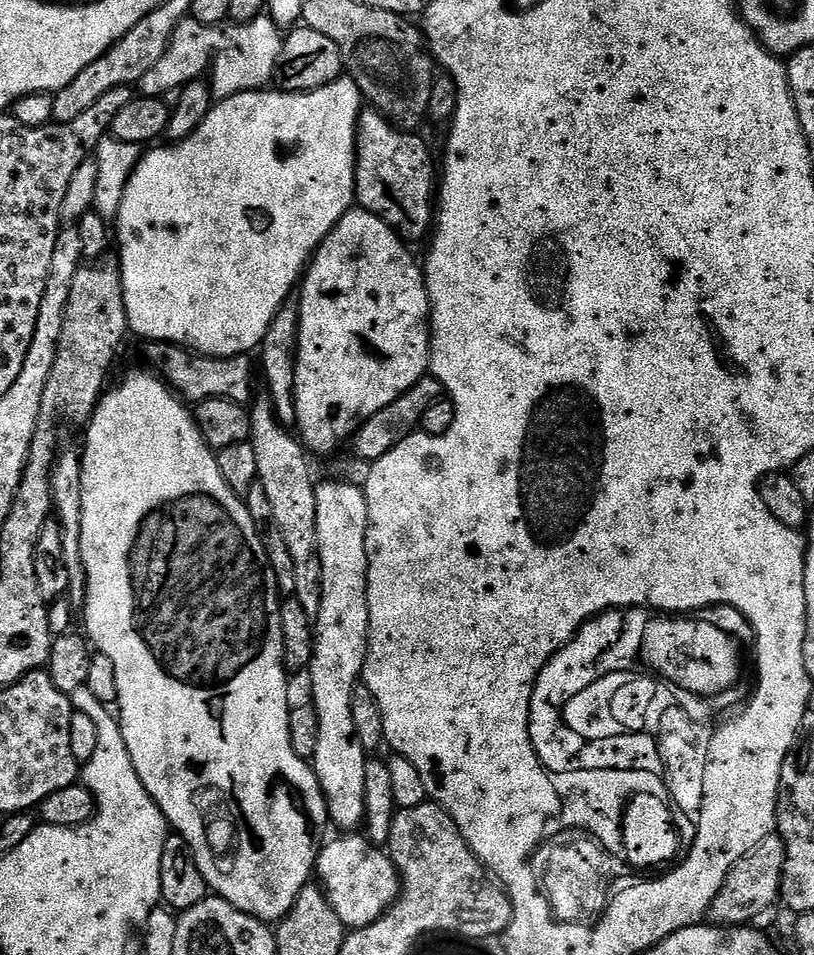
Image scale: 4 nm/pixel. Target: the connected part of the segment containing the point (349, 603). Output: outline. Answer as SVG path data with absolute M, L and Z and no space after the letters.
M328 480L325 484L322 482L316 484L316 529L318 530L318 542L316 543L316 553L320 556L320 590L318 593L318 599L320 599L320 609L314 612L314 639L312 641L312 663L307 669L306 676L312 679L312 697L310 697L310 703L313 708L316 709L316 717L318 718L318 747L314 750L314 754L311 758L311 766L316 771L316 777L320 783L320 789L324 791L324 801L328 807L328 819L334 825L337 824L340 830L356 830L363 825L364 811L366 810L366 762L369 757L366 755L366 749L362 746L362 742L356 736L356 727L354 726L354 710L350 710L350 702L352 701L352 695L356 689L358 681L361 679L364 670L364 659L368 657L368 627L370 626L370 610L368 609L368 559L366 558L366 534L368 533L368 503L364 497L363 487L359 483L357 484L343 484L340 480Z

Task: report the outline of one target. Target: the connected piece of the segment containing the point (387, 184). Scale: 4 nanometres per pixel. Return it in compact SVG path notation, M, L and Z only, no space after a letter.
M364 110L356 122L356 198L365 212L372 212L392 225L405 241L429 235L434 220L434 193L438 172L432 169L428 144L411 131L397 128L375 110Z

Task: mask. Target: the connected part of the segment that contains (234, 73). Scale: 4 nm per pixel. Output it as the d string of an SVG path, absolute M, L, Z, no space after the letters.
M267 15L245 24L223 22L212 27L205 27L193 18L185 18L178 30L174 30L174 38L170 38L166 54L162 54L150 74L138 81L138 88L143 95L157 98L163 97L163 92L175 93L192 80L201 79L212 60L210 87L217 101L228 100L239 92L255 92L263 89L267 80L269 83L273 79L281 43L281 29Z

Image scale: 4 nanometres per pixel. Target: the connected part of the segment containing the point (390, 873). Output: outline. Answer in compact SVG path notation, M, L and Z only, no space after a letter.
M340 834L337 840L319 849L315 875L327 894L332 908L342 918L345 929L370 926L396 903L401 891L400 874L387 851L373 845L360 834Z

